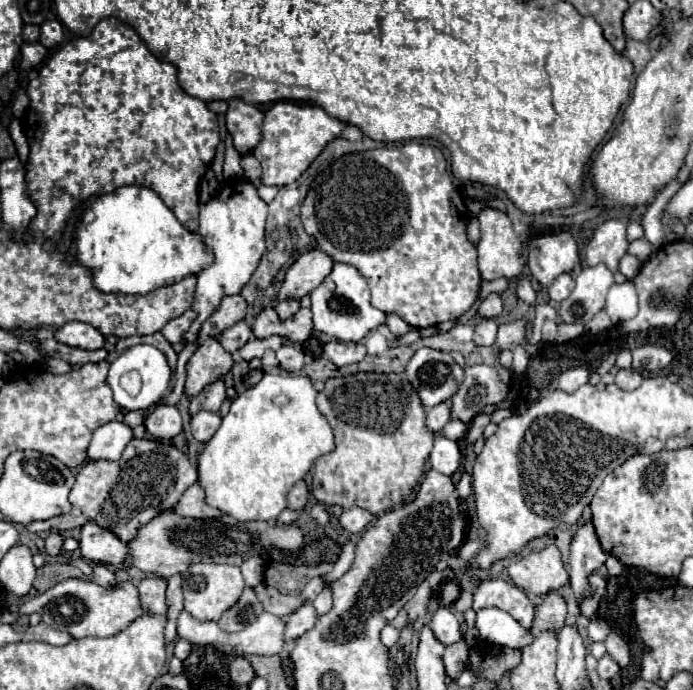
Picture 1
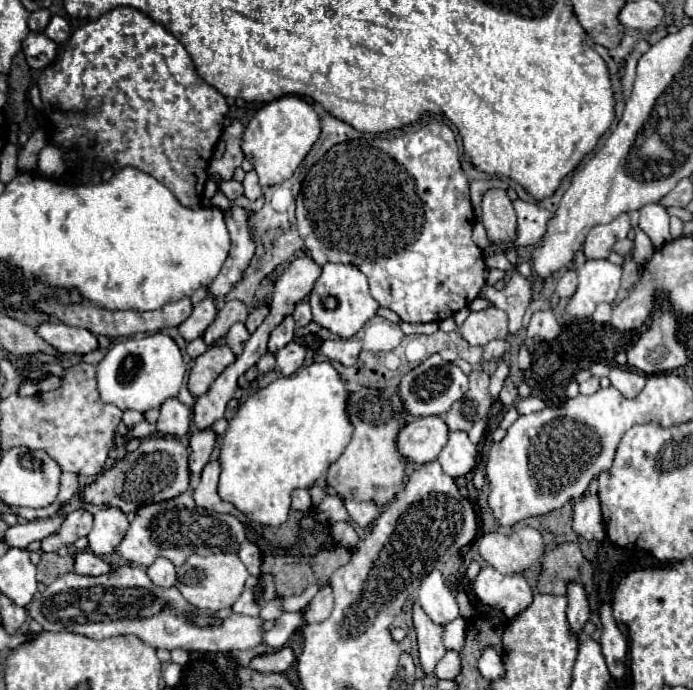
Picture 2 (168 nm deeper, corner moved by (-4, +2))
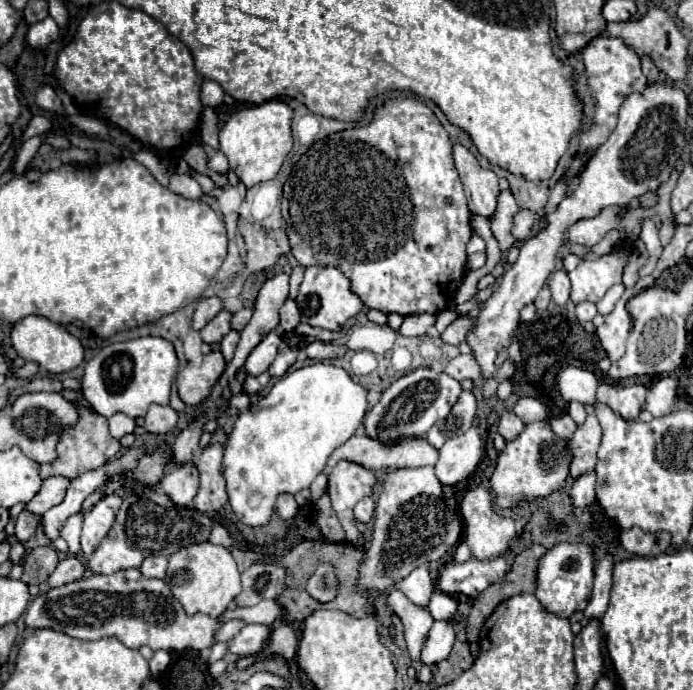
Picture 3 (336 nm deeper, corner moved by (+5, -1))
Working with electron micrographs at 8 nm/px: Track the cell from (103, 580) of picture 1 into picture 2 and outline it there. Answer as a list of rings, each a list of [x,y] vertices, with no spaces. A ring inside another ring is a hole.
[[[77,552],[75,554],[75,572],[83,576],[99,576],[111,572],[111,566],[95,556],[93,552]]]

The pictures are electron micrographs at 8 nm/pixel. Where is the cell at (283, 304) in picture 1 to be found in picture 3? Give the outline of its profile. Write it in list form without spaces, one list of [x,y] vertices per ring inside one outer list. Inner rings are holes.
[[[276,331],[268,333],[258,343],[258,347],[248,355],[248,359],[246,359],[244,369],[248,371],[248,375],[260,375],[260,373],[268,371],[268,367],[276,359],[276,353],[278,353],[278,345],[280,343],[282,343],[282,339],[280,339],[280,335]]]

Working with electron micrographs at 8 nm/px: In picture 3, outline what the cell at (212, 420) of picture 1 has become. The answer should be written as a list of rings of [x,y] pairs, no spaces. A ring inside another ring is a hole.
[[[184,463],[176,465],[164,475],[162,479],[162,489],[166,495],[180,507],[190,507],[196,491],[198,491],[198,469],[194,463]]]

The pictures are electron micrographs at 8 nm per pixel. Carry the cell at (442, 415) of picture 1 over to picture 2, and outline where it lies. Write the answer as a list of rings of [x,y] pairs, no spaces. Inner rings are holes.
[[[427,416],[407,422],[397,434],[397,450],[413,464],[433,462],[447,444],[447,424],[441,416]]]

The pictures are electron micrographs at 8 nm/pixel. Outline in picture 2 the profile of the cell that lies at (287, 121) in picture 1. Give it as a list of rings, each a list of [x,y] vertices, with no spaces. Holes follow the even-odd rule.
[[[283,96],[257,110],[257,114],[249,120],[241,134],[241,148],[245,158],[251,160],[255,172],[259,174],[259,182],[265,188],[281,184],[295,172],[295,168],[319,138],[319,132],[319,116],[311,108],[311,104],[307,104],[299,96]]]

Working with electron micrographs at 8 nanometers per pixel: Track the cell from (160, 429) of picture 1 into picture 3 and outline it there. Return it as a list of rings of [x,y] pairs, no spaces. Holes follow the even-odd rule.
[[[150,405],[148,413],[146,413],[146,425],[144,429],[148,433],[156,433],[156,435],[166,435],[170,431],[174,431],[178,421],[178,413],[170,407],[170,405]]]

